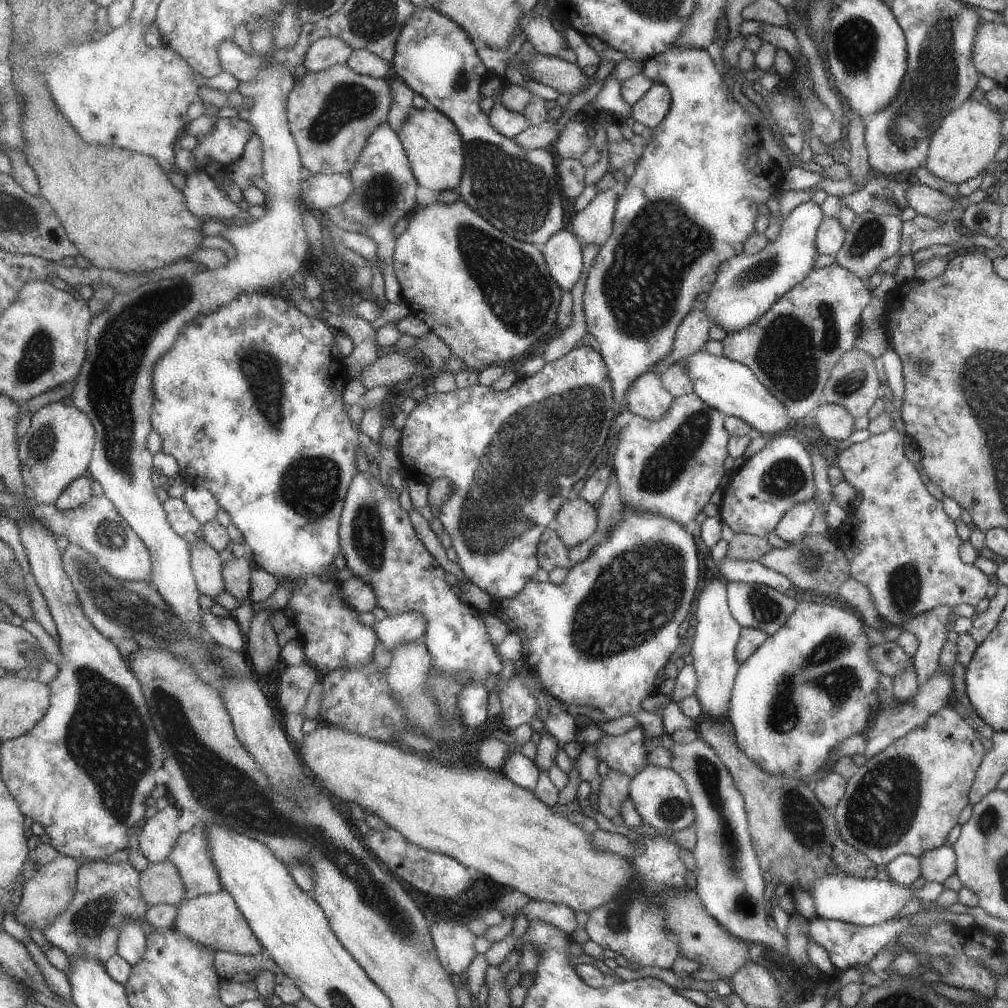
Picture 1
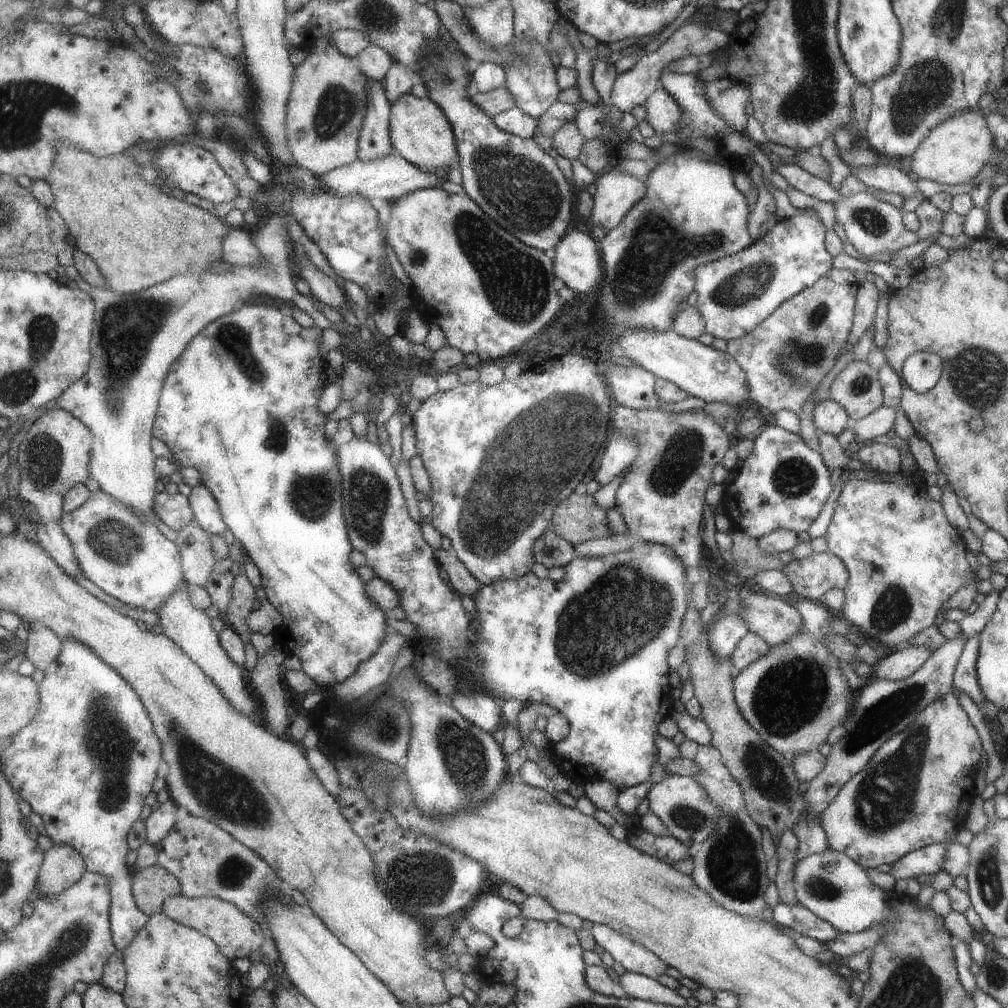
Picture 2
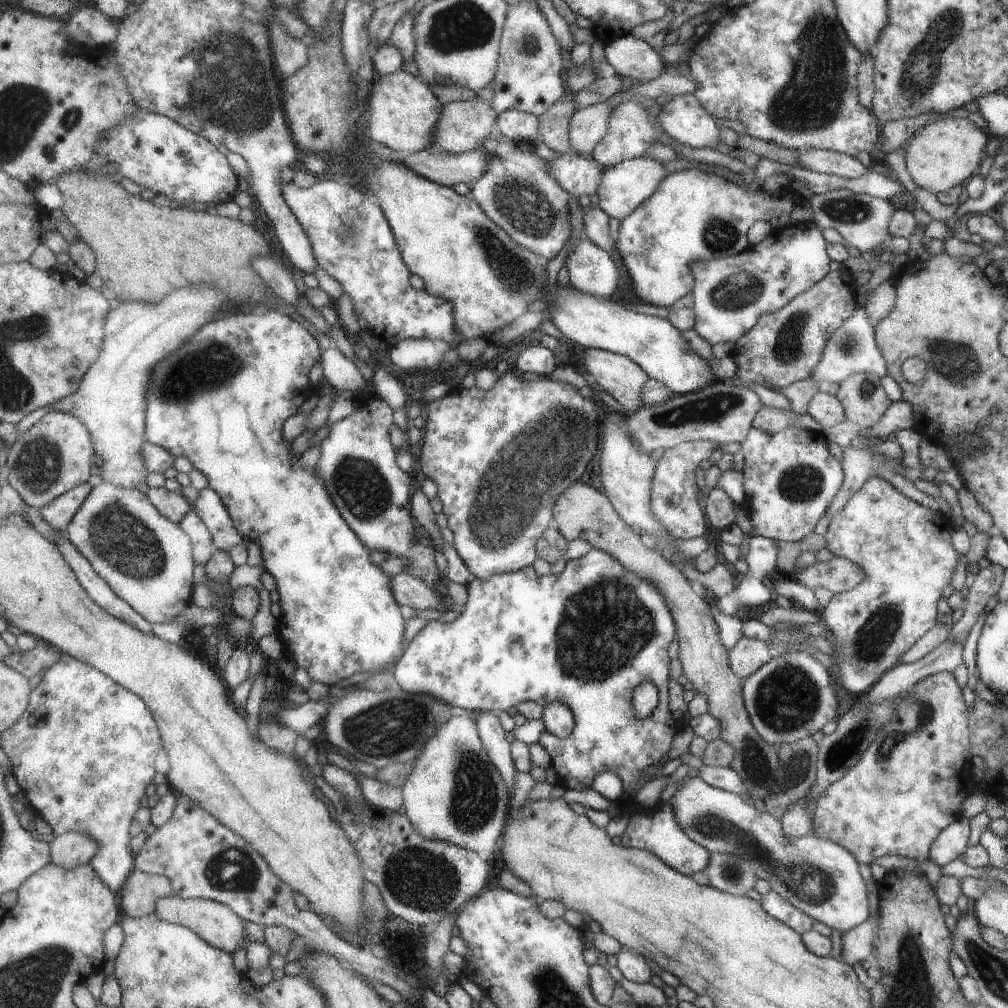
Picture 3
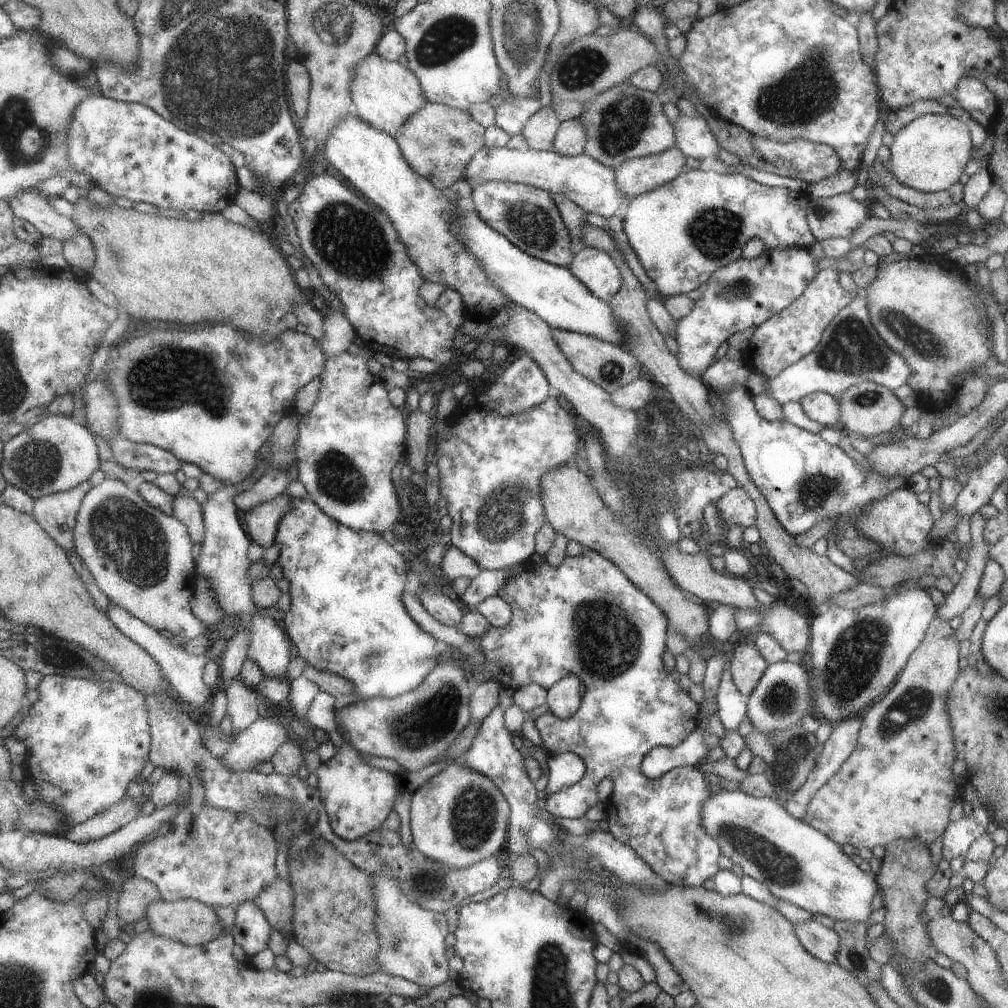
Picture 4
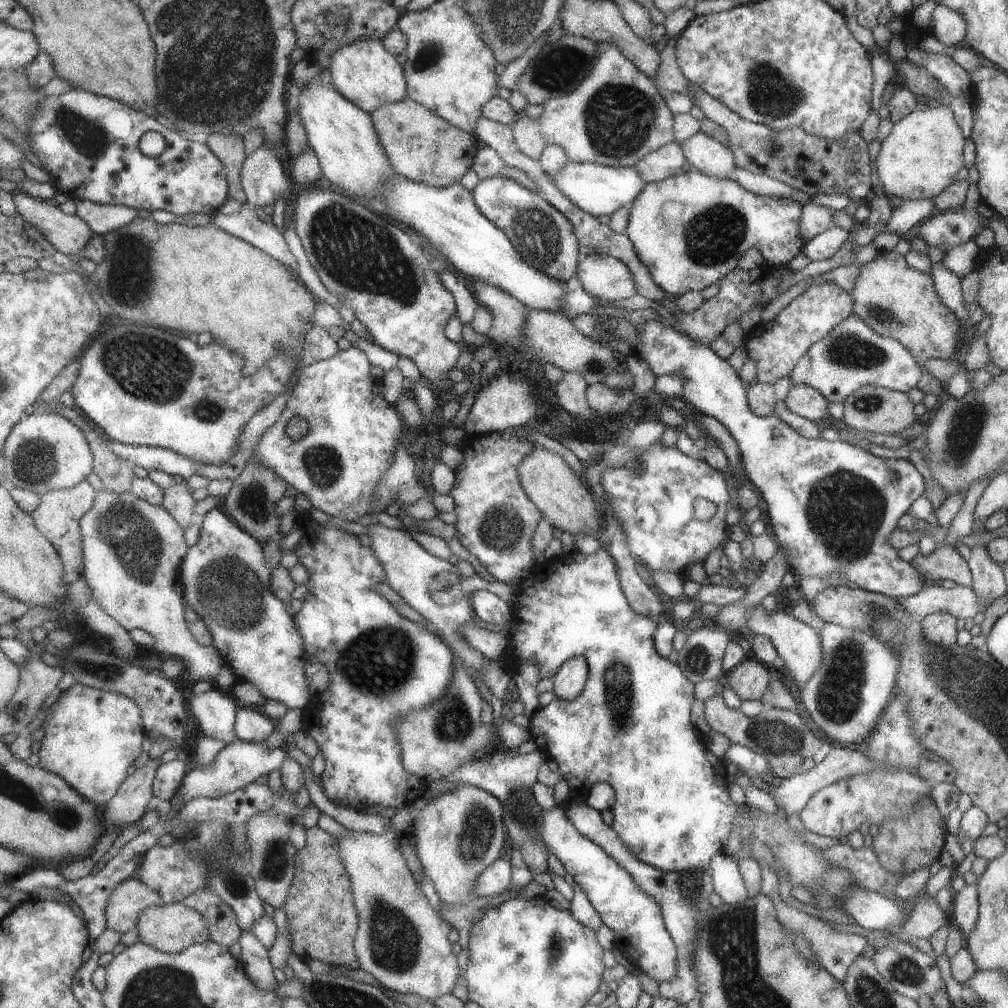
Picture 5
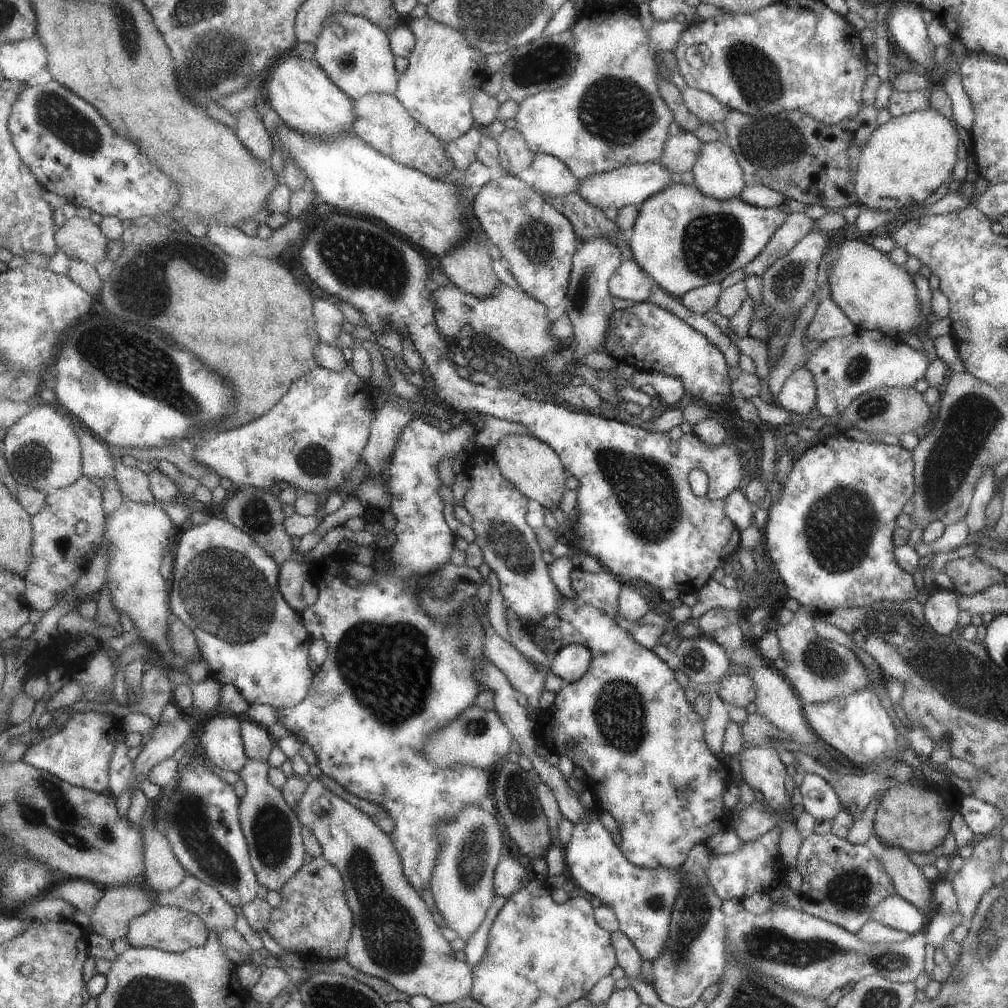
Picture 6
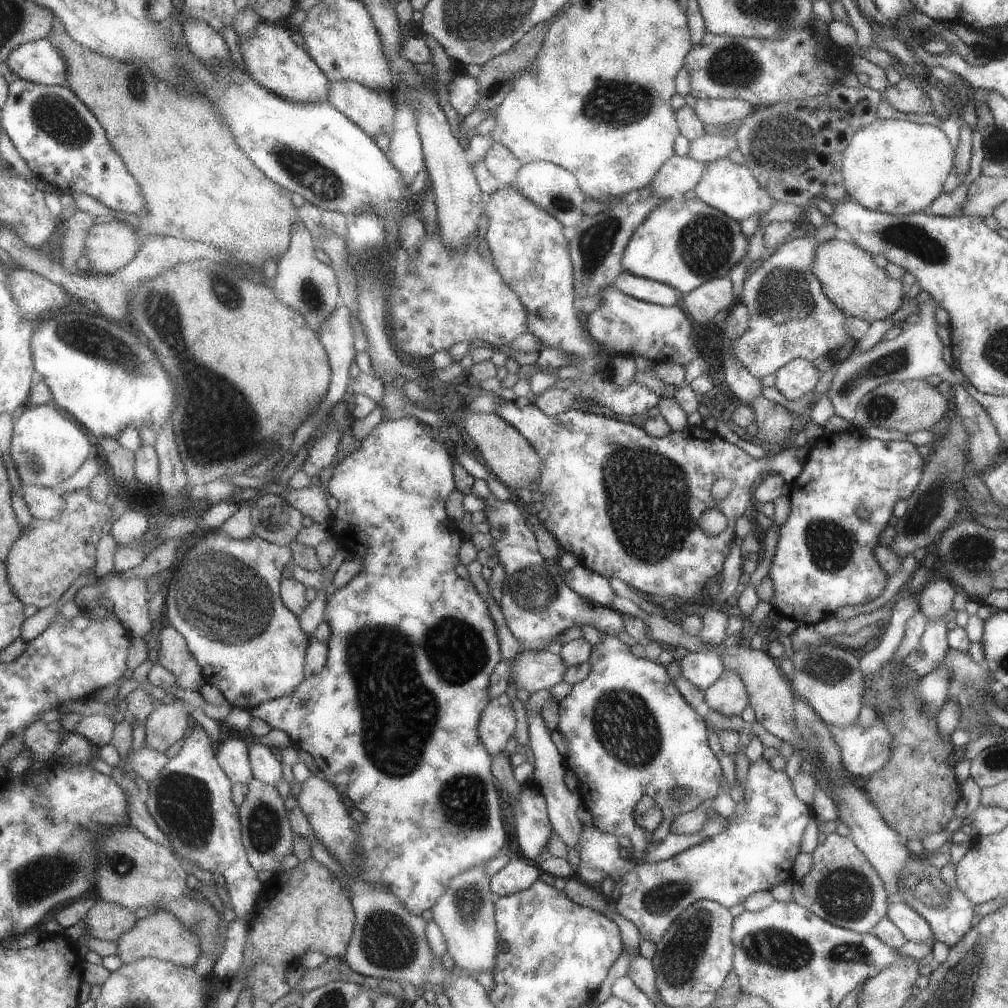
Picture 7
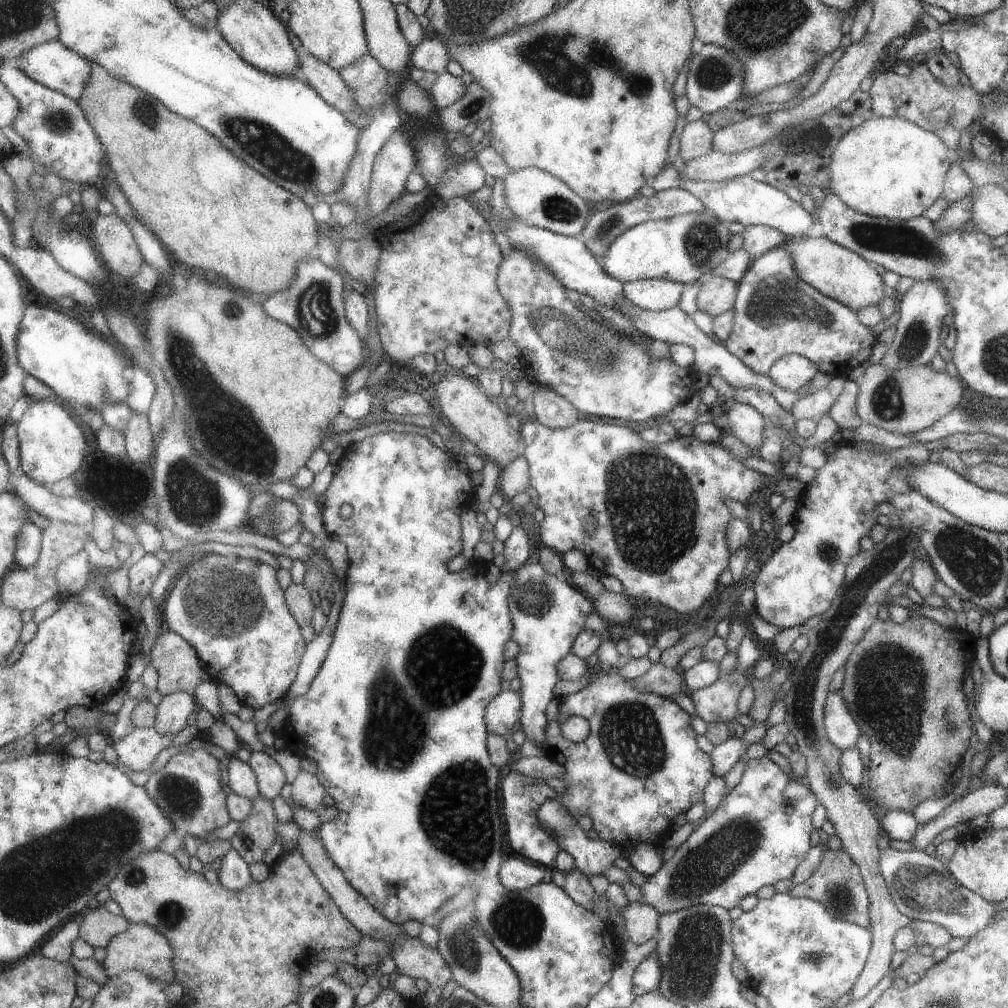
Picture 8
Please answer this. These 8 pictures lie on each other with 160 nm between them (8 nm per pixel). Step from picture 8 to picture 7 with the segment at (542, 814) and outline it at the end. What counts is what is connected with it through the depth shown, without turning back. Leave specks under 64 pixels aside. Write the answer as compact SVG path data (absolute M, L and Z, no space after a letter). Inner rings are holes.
M476 479L471 492L483 500L485 521L490 523L491 528L504 529L498 539L493 539L493 549L497 550L499 563L505 567L507 573L503 585L501 611L510 632L520 645L538 651L553 650L551 646L555 646L558 636L575 626L577 622L595 626L600 632L610 635L621 634L625 631L624 615L616 609L596 605L577 594L570 586L567 586L566 577L561 578L557 562L547 560L541 554L538 547L538 535L534 526L525 522L523 510L519 506L521 501L499 500L491 492L485 479ZM527 715L529 728L529 750L534 754L536 766L535 778L539 782L539 788L546 800L547 812L552 824L553 833L557 833L569 847L575 848L579 842L584 824L577 818L577 808L583 805L581 795L572 792L566 782L567 766L564 764L564 756L559 754L551 730L545 726L540 715Z

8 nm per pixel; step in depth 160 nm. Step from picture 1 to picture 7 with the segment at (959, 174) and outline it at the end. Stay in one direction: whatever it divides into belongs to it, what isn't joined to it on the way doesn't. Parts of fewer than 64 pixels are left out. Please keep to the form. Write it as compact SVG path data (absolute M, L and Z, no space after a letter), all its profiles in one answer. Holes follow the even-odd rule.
M875 119L873 122L870 122L867 126L857 129L849 139L849 142L845 145L845 148L842 150L841 155L841 166L840 173L842 176L842 183L846 193L848 194L847 198L857 203L859 206L862 206L864 209L870 211L877 211L880 213L887 213L890 215L906 215L911 214L917 211L923 211L929 203L932 203L937 196L939 196L941 191L941 186L947 175L952 170L952 164L954 160L954 140L948 139L945 136L945 133L941 131L938 125L929 125L926 123L918 124L915 122L904 121L899 119Z

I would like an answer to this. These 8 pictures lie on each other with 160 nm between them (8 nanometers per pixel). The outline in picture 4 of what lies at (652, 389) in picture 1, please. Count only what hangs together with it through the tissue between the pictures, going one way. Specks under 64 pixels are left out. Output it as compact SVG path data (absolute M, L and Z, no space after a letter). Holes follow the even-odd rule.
M553 329L555 340L560 344L561 350L568 356L577 372L590 378L595 384L602 386L607 392L614 393L631 381L646 375L642 364L629 351L623 350L619 345L587 336L586 334Z

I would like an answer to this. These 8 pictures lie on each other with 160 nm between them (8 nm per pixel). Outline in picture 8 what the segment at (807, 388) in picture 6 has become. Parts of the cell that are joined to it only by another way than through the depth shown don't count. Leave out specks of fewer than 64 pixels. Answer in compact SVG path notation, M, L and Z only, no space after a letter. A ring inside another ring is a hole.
M787 353L773 362L767 374L776 387L794 391L809 382L817 370L817 366L807 358Z

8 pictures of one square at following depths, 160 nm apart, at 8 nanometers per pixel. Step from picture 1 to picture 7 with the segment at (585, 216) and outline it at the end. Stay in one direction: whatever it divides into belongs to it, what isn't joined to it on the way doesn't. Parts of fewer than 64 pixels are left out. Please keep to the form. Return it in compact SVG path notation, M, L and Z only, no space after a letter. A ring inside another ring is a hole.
M703 133L688 141L686 155L697 162L708 163L716 158L727 157L730 150L737 148L734 134L728 137Z

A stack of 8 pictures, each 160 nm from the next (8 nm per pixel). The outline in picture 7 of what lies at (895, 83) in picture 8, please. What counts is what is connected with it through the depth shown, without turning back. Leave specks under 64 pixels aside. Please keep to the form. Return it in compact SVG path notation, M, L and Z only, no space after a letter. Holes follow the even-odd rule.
M899 79L899 82L897 81L895 86L888 86L885 92L880 94L880 98L884 98L893 110L897 110L901 114L932 114L931 103L927 92L909 79Z

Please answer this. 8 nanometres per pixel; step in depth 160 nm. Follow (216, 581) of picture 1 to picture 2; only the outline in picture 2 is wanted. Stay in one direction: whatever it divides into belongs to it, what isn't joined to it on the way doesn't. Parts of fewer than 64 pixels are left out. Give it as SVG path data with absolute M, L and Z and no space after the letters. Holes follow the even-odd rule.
M194 520L173 537L182 556L186 582L204 587L217 563L212 549L212 534Z

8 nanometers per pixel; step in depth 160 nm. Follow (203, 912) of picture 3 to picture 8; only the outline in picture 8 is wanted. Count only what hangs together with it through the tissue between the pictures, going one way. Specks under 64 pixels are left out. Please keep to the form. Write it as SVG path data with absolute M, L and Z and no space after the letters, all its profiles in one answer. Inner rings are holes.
M133 923L125 933L118 934L109 945L106 946L106 957L102 961L108 978L117 977L130 970L140 970L146 975L173 984L176 980L176 968L174 967L175 950L170 940L154 926L143 923Z

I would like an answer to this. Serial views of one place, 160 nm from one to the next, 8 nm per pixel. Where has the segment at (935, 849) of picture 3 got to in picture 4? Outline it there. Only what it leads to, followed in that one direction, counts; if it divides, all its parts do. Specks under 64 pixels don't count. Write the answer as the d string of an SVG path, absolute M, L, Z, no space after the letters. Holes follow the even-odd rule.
M971 798L971 814L959 820L950 821L940 834L942 844L940 853L946 861L953 860L968 850L969 845L985 833L990 817L978 798Z

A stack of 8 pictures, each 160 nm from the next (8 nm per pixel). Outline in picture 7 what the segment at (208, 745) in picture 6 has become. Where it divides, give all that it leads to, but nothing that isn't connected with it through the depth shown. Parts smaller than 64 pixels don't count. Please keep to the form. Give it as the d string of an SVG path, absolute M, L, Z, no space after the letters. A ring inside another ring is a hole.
M229 736L215 746L221 768L234 783L247 786L247 782L253 778L249 754L250 745L239 736Z

